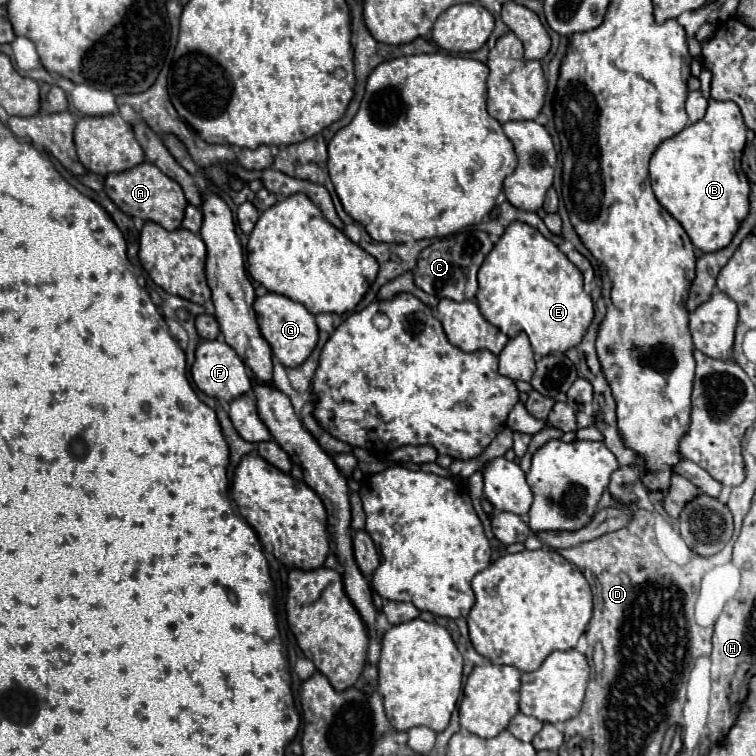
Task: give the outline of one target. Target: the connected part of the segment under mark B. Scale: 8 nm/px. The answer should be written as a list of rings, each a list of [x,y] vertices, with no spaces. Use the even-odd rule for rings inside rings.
[[[710,99],[704,119],[684,127],[678,135],[662,141],[660,147],[654,151],[654,157],[650,159],[650,181],[658,203],[684,227],[692,245],[704,253],[724,249],[732,241],[738,225],[750,209],[750,183],[746,181],[746,177],[742,177],[742,169],[738,165],[738,157],[742,157],[744,145],[746,125],[738,105],[734,105],[734,101]]]

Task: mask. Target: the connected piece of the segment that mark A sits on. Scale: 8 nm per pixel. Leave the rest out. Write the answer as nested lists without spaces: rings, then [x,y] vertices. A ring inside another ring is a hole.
[[[148,161],[136,165],[128,171],[122,171],[122,173],[106,175],[104,191],[124,213],[128,213],[132,217],[140,217],[144,221],[154,221],[168,231],[174,231],[180,227],[184,209],[188,203],[182,193],[182,187],[174,179],[166,177],[156,165],[150,165]]]

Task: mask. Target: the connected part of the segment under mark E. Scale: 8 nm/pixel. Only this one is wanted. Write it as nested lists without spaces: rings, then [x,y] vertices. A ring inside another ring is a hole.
[[[514,221],[486,255],[478,271],[478,307],[508,337],[526,331],[536,355],[568,351],[582,341],[594,317],[594,303],[582,289],[582,271],[538,229]]]

